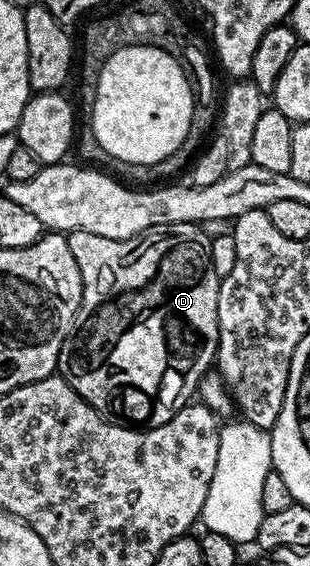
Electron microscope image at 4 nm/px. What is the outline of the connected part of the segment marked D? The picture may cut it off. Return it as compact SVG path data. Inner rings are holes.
M166 224L165 226L157 226L150 228L147 232L142 232L139 236L134 236L128 240L114 240L113 238L101 238L101 234L89 234L88 232L72 232L67 236L69 242L69 251L73 253L73 258L77 258L77 270L81 270L81 282L83 283L83 297L79 303L79 312L75 316L75 320L71 323L71 333L65 338L65 342L61 346L61 354L59 355L58 375L63 377L65 382L69 382L69 386L73 386L73 390L77 390L77 394L81 394L81 398L89 405L93 406L93 410L97 410L106 420L110 420L116 424L126 424L132 428L156 428L165 422L169 422L169 418L173 418L173 414L177 414L177 410L181 410L185 405L192 403L193 397L199 391L199 384L204 376L212 369L216 363L217 353L219 351L219 323L217 322L217 298L219 297L219 275L213 270L213 258L211 257L211 241L208 233L203 233L204 229L197 224Z

